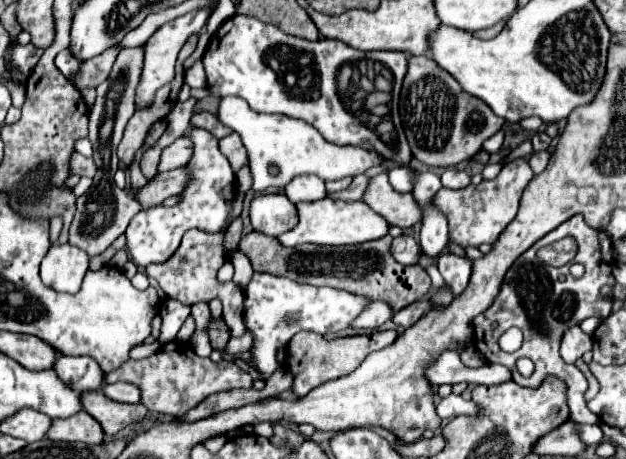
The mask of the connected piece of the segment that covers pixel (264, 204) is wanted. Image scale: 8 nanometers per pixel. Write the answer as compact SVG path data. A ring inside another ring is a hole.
M258 194L250 204L250 222L256 232L278 236L298 222L296 206L284 194Z

